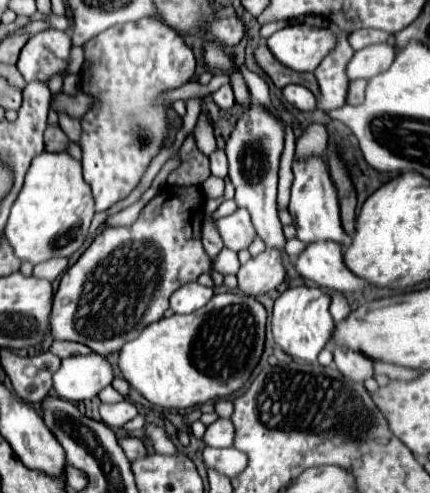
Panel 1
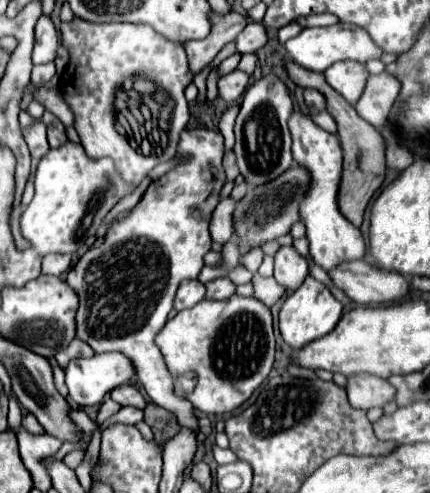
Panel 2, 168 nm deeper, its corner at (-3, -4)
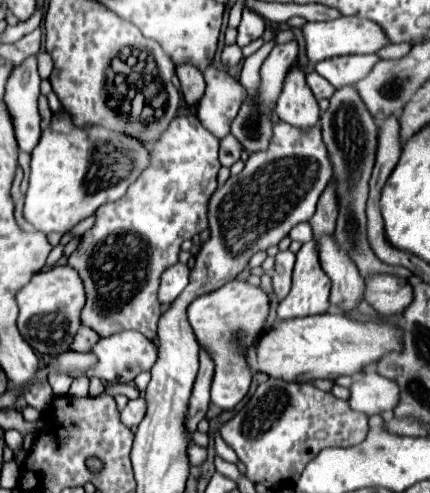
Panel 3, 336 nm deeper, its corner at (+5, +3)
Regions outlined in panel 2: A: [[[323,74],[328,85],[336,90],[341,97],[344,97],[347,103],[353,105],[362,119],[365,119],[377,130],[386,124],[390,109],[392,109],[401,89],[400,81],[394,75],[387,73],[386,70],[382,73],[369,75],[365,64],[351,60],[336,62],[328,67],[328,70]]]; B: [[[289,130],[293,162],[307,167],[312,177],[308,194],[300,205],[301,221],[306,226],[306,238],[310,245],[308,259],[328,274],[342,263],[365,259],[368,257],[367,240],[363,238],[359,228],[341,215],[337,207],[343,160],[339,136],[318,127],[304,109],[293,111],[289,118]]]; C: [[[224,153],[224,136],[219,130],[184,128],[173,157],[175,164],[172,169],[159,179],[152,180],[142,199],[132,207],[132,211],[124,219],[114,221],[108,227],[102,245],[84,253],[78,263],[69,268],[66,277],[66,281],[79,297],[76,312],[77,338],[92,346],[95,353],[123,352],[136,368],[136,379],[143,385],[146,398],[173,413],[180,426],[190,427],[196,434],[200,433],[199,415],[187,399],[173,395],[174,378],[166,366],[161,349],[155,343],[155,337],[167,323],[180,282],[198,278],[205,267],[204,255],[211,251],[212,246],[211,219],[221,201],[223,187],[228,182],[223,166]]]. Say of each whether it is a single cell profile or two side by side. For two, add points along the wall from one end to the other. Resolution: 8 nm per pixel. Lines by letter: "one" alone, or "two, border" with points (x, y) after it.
A: two, border (369, 75), (365, 80), (363, 91), (354, 105)
B: one
C: one

